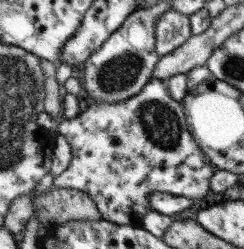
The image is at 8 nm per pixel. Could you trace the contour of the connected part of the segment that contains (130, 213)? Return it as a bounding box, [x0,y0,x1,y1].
[54,78,215,226]

